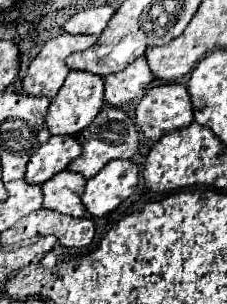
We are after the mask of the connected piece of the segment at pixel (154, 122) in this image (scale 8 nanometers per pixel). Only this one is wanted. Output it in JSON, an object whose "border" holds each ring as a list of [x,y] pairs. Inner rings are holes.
{"border":[[[163,84],[151,88],[135,108],[135,122],[149,140],[159,140],[171,130],[193,122],[193,106],[183,84]]]}

